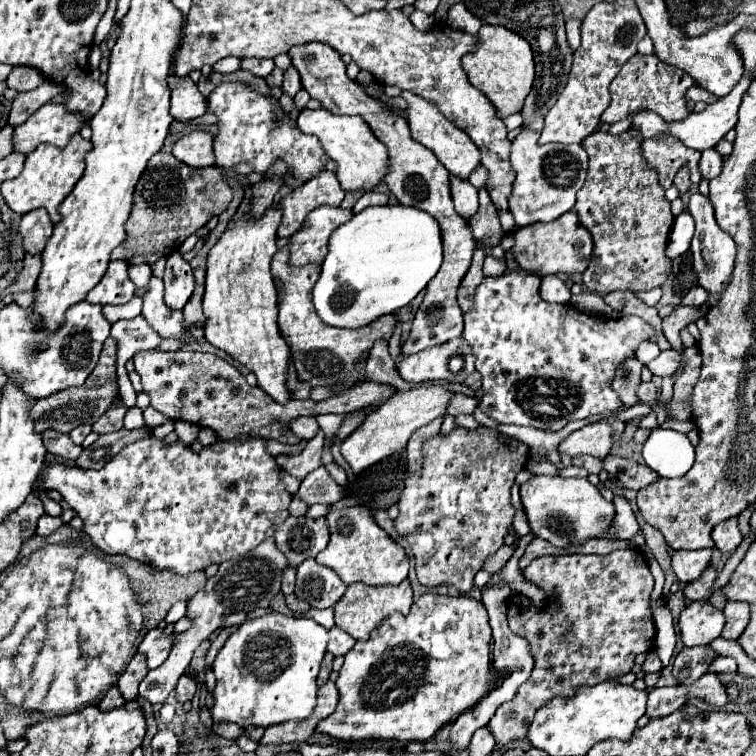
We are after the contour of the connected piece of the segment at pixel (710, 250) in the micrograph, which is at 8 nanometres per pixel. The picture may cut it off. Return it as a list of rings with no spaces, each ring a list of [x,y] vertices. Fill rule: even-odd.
[[[692,193],[690,201],[688,201],[688,211],[696,221],[696,233],[692,237],[692,245],[690,251],[694,255],[694,269],[698,275],[698,283],[710,293],[710,299],[706,305],[702,305],[702,315],[706,315],[706,311],[714,305],[718,293],[722,291],[722,287],[726,285],[726,281],[730,279],[730,269],[734,267],[734,253],[736,253],[736,245],[732,241],[732,237],[722,231],[714,219],[714,209],[712,203],[706,195],[702,193]]]

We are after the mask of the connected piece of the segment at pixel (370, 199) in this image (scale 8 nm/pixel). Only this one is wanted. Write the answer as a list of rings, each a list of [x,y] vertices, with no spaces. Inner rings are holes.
[[[368,191],[368,193],[364,193],[358,201],[356,201],[356,205],[354,205],[354,213],[358,213],[358,211],[362,211],[362,209],[366,209],[366,207],[370,207],[370,205],[388,205],[388,195],[384,195],[384,193],[376,193],[376,191]]]

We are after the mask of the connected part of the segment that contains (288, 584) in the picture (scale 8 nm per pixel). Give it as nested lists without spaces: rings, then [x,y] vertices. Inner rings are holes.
[[[288,565],[284,571],[282,571],[282,593],[288,595],[294,591],[294,579],[296,579],[296,567]]]

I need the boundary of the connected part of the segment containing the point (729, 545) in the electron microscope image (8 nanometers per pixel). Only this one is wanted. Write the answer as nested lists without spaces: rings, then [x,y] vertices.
[[[728,519],[728,521],[722,521],[714,527],[712,531],[712,541],[714,541],[714,547],[722,553],[732,553],[740,541],[742,541],[742,533],[736,525],[736,519]]]

